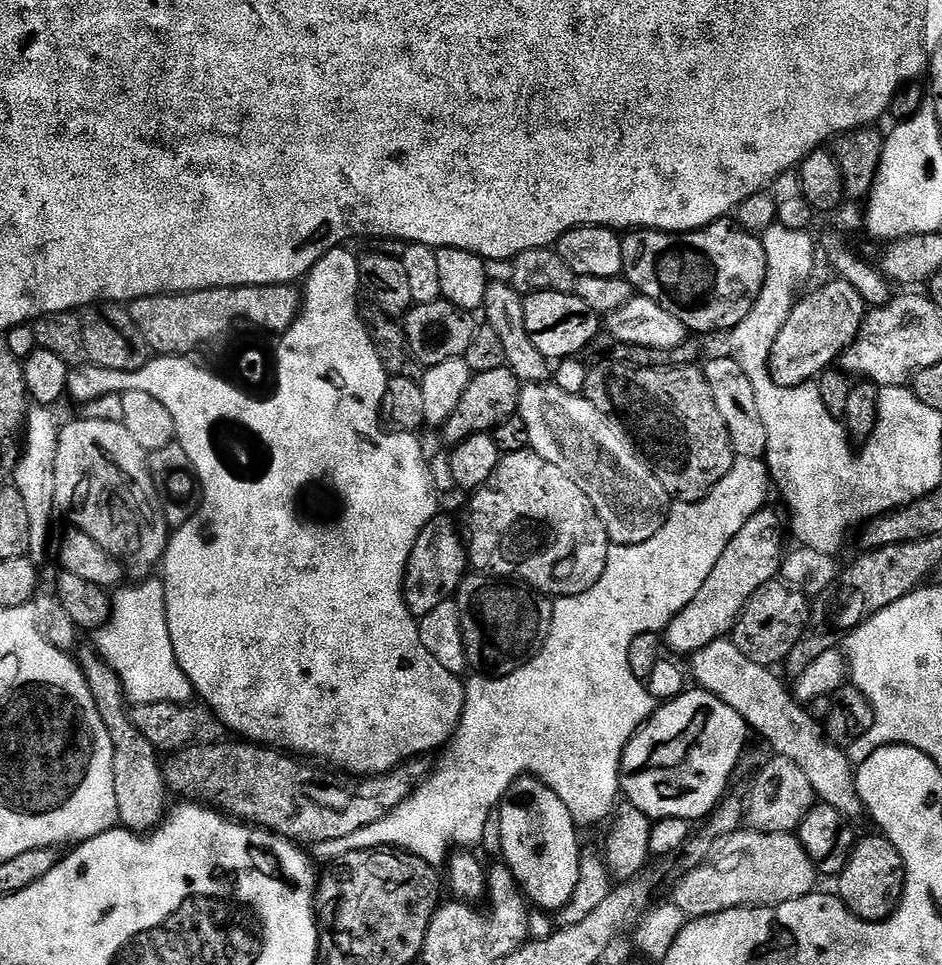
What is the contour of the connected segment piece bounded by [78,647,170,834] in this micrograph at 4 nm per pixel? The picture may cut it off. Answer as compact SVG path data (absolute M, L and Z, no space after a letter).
M91 647L79 649L78 663L84 677L88 693L96 707L99 723L104 723L108 740L112 743L110 763L114 774L114 799L118 802L119 823L129 832L147 834L160 827L169 811L170 789L164 783L164 770L161 757L150 742L134 726L129 709L124 709L126 697L124 687L112 667Z

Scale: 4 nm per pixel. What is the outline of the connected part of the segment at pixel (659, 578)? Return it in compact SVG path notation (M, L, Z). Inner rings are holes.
M737 456L731 470L726 474L726 478L722 478L722 482L718 482L718 486L714 486L711 494L704 496L693 504L677 503L672 506L676 508L669 507L664 517L664 524L658 530L658 534L654 534L654 538L650 538L641 544L618 544L609 547L604 573L600 575L598 580L582 594L561 596L553 603L552 622L547 629L544 643L541 644L539 652L527 664L524 664L518 670L514 670L508 676L489 678L483 674L476 674L473 675L472 681L469 679L465 683L464 709L460 715L460 725L457 726L456 733L453 734L450 743L443 749L442 755L444 757L437 764L434 764L430 774L424 777L424 781L393 812L386 814L386 818L382 818L362 830L354 830L354 834L350 834L346 838L334 838L334 842L322 842L315 845L315 859L331 862L337 860L339 856L344 856L347 852L399 850L408 853L410 856L421 856L427 864L433 866L443 865L453 849L475 849L475 844L484 836L484 827L487 826L488 819L491 816L493 819L494 809L504 799L504 795L510 790L510 786L514 781L525 774L531 774L546 786L550 786L550 790L554 790L554 794L558 794L558 798L562 798L562 802L566 802L566 810L570 810L570 814L575 818L577 825L600 824L605 819L604 824L613 815L614 809L617 807L618 799L616 800L616 796L621 795L620 756L628 744L628 739L647 722L648 717L652 716L658 707L658 701L648 695L645 681L634 678L634 674L630 670L630 662L628 661L630 642L634 642L634 638L638 638L647 632L660 634L667 629L672 619L692 601L694 594L698 594L698 590L702 590L702 582L706 582L706 578L710 578L710 570L714 570L718 558L722 558L722 550L726 550L726 546L734 538L734 534L738 534L738 530L742 530L742 526L746 526L746 522L750 522L750 518L754 518L756 512L765 511L767 504L764 503L768 500L768 491L771 493L773 488L772 475L768 473L768 465L763 459Z

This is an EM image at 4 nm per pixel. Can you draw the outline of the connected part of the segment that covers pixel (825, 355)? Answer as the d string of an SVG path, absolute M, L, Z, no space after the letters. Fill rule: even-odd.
M832 278L829 284L814 289L809 296L801 295L792 305L792 312L782 330L778 330L778 338L774 338L774 346L768 356L768 369L774 382L783 388L797 388L815 381L821 373L831 369L854 343L865 315L862 294L839 278Z

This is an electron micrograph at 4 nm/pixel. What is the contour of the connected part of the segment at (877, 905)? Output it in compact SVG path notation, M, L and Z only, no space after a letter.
M882 834L857 839L848 864L840 871L838 895L860 920L886 920L896 911L904 893L904 863L898 850Z

